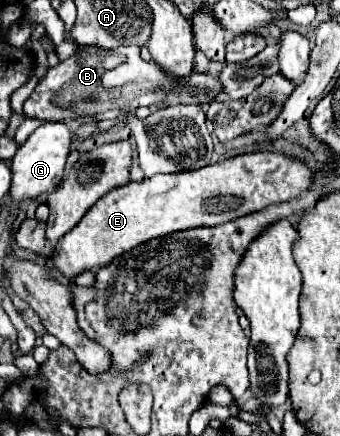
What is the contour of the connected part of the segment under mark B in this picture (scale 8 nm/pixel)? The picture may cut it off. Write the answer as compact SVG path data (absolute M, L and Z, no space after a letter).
M85 47L47 71L25 101L23 111L27 117L39 117L43 121L77 119L81 123L95 123L101 119L115 119L127 107L131 107L133 113L141 105L165 107L179 103L211 103L221 91L223 87L217 75L196 68L185 79L171 79L171 75L157 63L143 61L139 57L139 47Z

